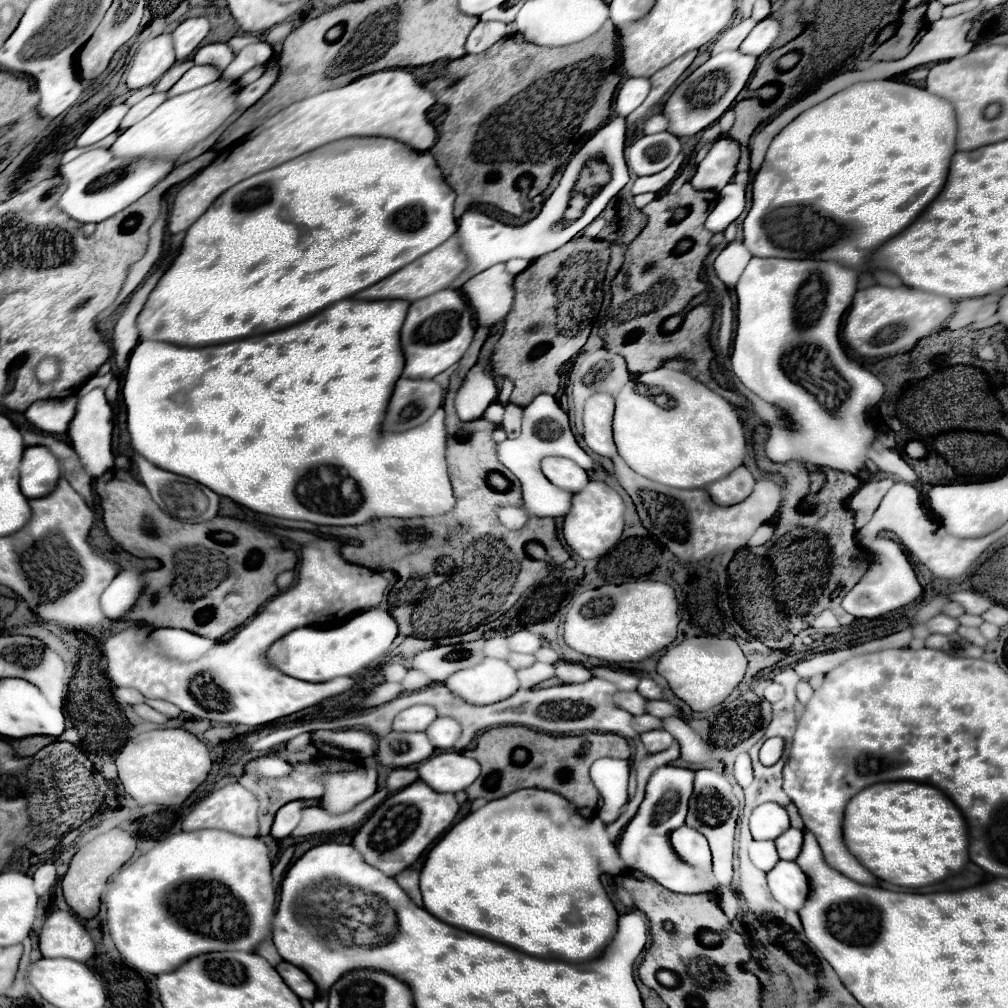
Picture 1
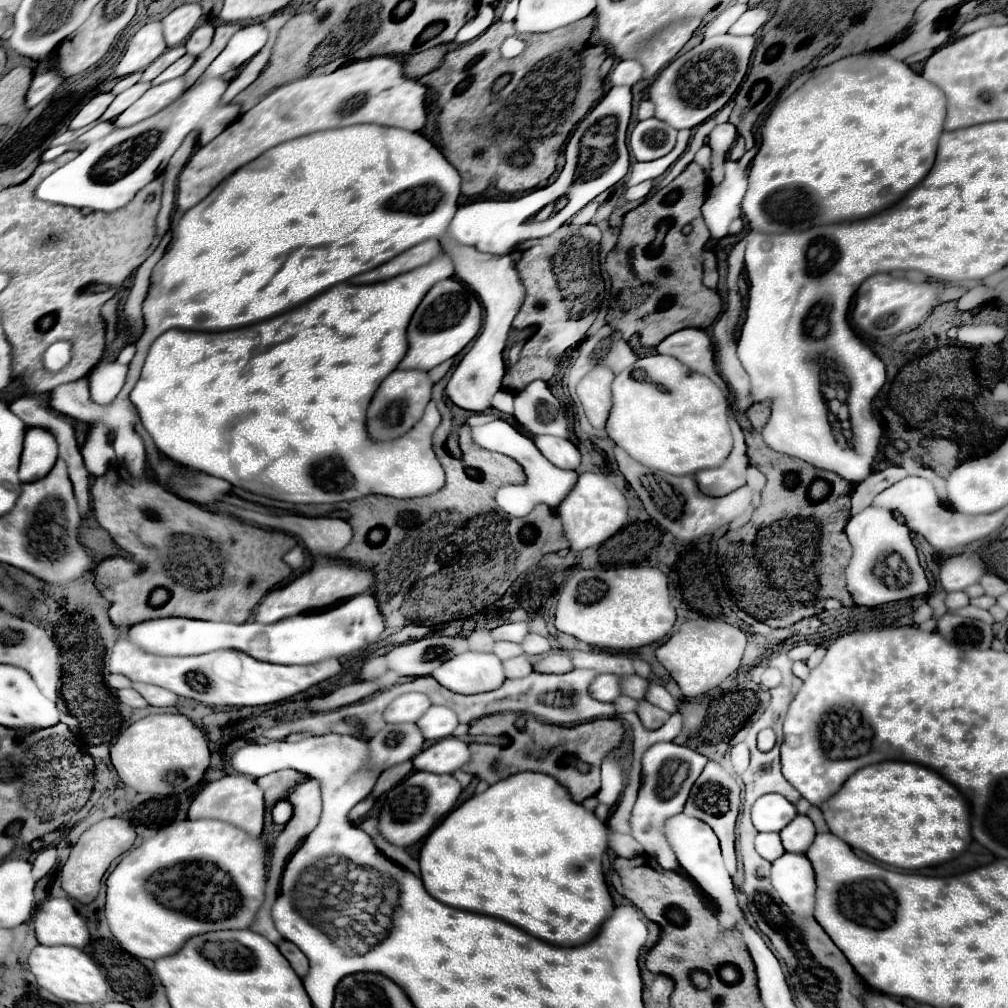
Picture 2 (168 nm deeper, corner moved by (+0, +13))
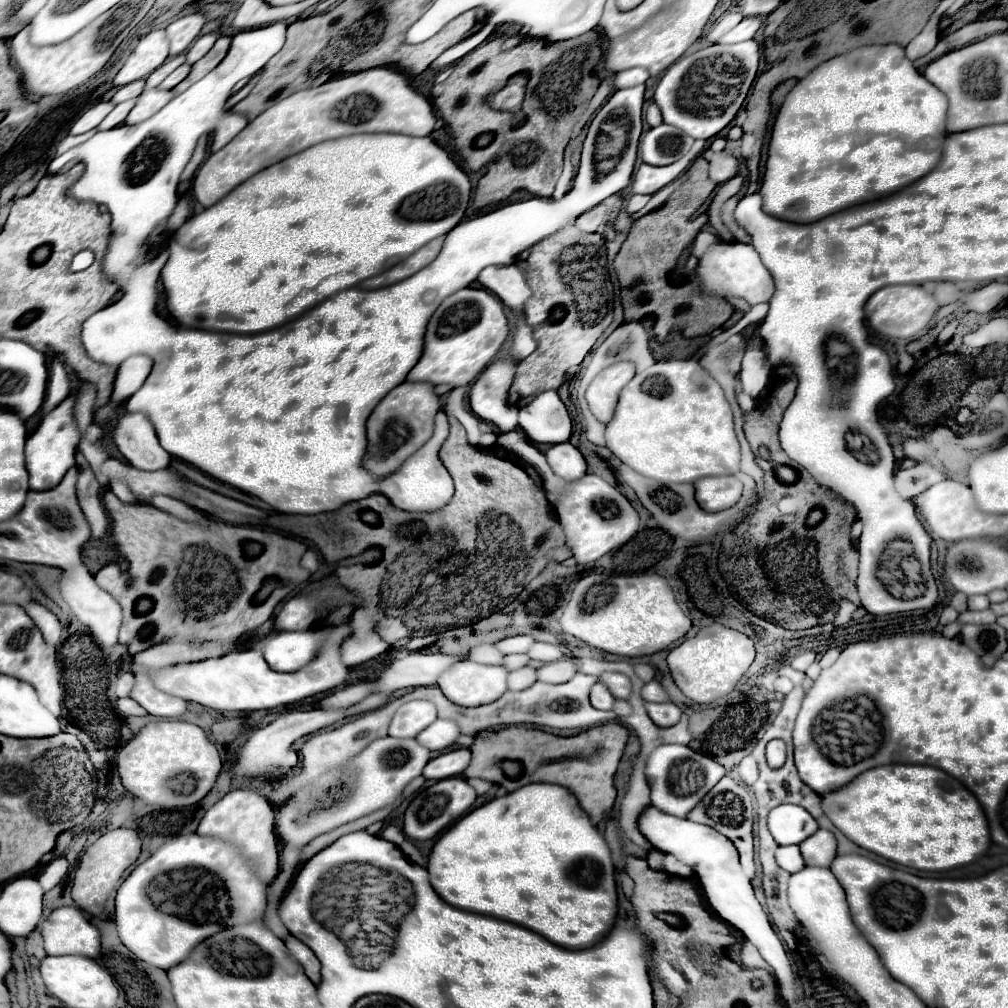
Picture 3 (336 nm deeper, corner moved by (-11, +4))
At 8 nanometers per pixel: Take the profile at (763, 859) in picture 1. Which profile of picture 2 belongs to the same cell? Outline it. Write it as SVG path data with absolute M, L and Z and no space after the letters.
M758 833L758 837L756 837L756 851L766 861L776 861L780 855L786 853L778 833Z

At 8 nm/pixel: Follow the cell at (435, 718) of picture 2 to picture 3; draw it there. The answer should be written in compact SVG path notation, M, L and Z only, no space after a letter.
M435 720L417 736L417 742L433 752L441 752L453 746L459 736L461 736L459 726L453 720Z

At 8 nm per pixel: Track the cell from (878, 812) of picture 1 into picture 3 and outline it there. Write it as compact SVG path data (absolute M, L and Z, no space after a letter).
M887 764L867 770L845 788L823 796L821 808L857 846L915 870L957 868L983 856L991 846L981 804L959 780L933 766Z

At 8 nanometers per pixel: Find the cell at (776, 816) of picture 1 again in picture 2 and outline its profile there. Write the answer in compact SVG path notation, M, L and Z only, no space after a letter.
M762 795L752 807L752 823L762 833L782 831L798 815L796 807L782 795Z

